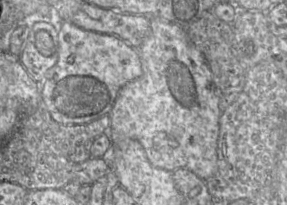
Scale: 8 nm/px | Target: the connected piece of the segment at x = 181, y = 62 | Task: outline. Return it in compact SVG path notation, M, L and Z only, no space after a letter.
M150 17L150 19L149 33L137 49L142 75L126 83L118 91L108 114L110 118L108 134L112 145L125 139L138 141L149 163L155 168L170 172L187 169L206 181L217 171L217 144L221 116L212 73L203 54L191 43L183 27L159 17Z

